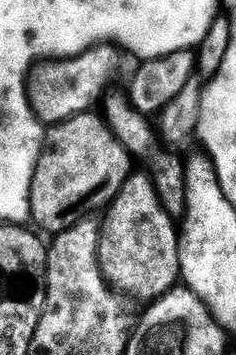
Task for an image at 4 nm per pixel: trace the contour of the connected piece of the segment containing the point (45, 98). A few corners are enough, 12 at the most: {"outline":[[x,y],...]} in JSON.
{"outline":[[99,44],[43,65],[28,82],[42,123],[93,111],[123,51]]}

